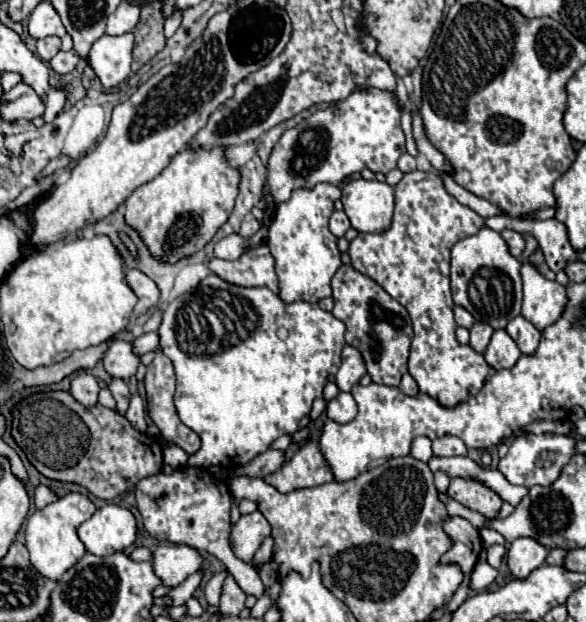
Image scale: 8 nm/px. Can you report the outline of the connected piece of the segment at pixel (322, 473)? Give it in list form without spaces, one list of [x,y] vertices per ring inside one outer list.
[[[319,435],[309,439],[279,471],[265,477],[265,481],[281,493],[323,485],[329,483],[331,479],[333,475],[319,451]]]

